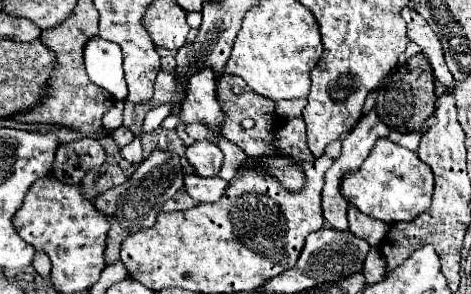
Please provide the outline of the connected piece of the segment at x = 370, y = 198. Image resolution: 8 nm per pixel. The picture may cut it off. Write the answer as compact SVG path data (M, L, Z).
M380 139L380 143L374 145L374 151L364 159L362 167L354 175L342 179L342 195L346 195L348 203L384 223L416 219L416 215L430 207L432 189L434 177L430 167L422 163L416 153L392 143L390 139Z

